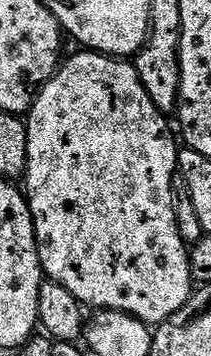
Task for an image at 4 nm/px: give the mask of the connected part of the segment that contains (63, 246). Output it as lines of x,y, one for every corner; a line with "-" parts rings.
103,56
100,62
79,62
68,70
58,73
42,83
39,99
31,110
31,119
26,119
27,127
27,169
25,171
25,197
31,205
31,215
35,221
35,240
39,245
39,261
44,275
52,283
68,290
84,307
93,306
98,310
116,310
131,314
146,324
166,323
191,298
191,259
188,243
179,232
179,219
175,199
173,200
173,180
177,176
180,147
175,146
175,138
167,127
168,119
158,110
141,84
141,76
134,64
115,56

